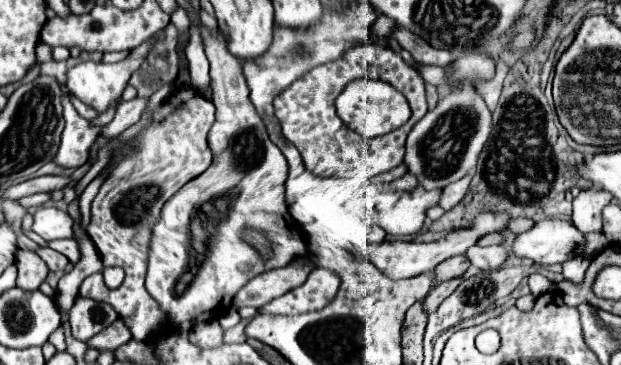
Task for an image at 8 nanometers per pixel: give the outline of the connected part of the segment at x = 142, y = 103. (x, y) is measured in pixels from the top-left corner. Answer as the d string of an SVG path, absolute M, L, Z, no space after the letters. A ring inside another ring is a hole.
M134 98L130 102L120 102L116 108L116 116L110 124L102 126L100 136L104 138L116 138L118 134L122 134L126 128L130 128L132 124L136 124L140 120L140 114L146 108L148 98Z

